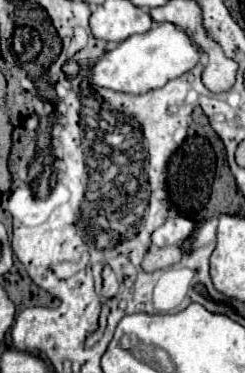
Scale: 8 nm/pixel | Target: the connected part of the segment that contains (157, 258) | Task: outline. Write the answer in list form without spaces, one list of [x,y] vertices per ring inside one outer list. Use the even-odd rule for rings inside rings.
[[[151,247],[141,263],[143,271],[147,273],[153,273],[157,269],[167,269],[167,267],[173,267],[181,261],[181,249],[179,247]]]

